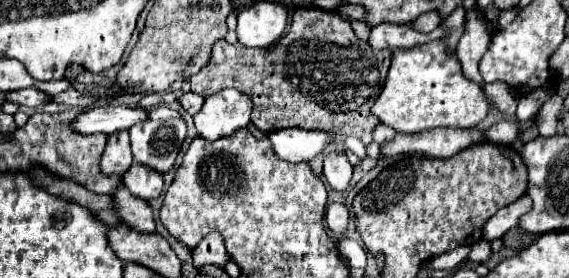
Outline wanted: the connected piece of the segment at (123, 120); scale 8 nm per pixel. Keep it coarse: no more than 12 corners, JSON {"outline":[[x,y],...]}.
{"outline":[[94,107],[74,121],[82,135],[128,131],[148,121],[146,109]]}

